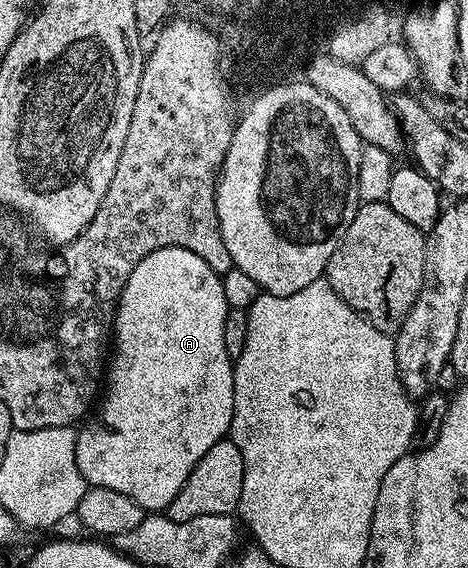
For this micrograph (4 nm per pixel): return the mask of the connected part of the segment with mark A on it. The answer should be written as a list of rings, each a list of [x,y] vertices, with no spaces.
[[[177,246],[153,251],[145,259],[141,259],[136,269],[127,281],[123,292],[119,296],[113,322],[113,349],[115,345],[115,358],[110,358],[109,368],[105,373],[105,392],[102,394],[103,406],[99,409],[99,418],[92,425],[84,424],[78,430],[75,439],[75,454],[77,455],[77,467],[81,475],[86,479],[88,486],[109,487],[109,491],[121,491],[121,495],[129,495],[140,505],[144,511],[165,511],[169,503],[181,491],[185,479],[201,463],[205,451],[213,447],[213,443],[224,440],[230,434],[231,420],[233,419],[233,379],[235,371],[233,359],[225,351],[225,319],[227,318],[228,303],[225,299],[225,291],[220,274],[215,273],[193,251],[178,249]]]

